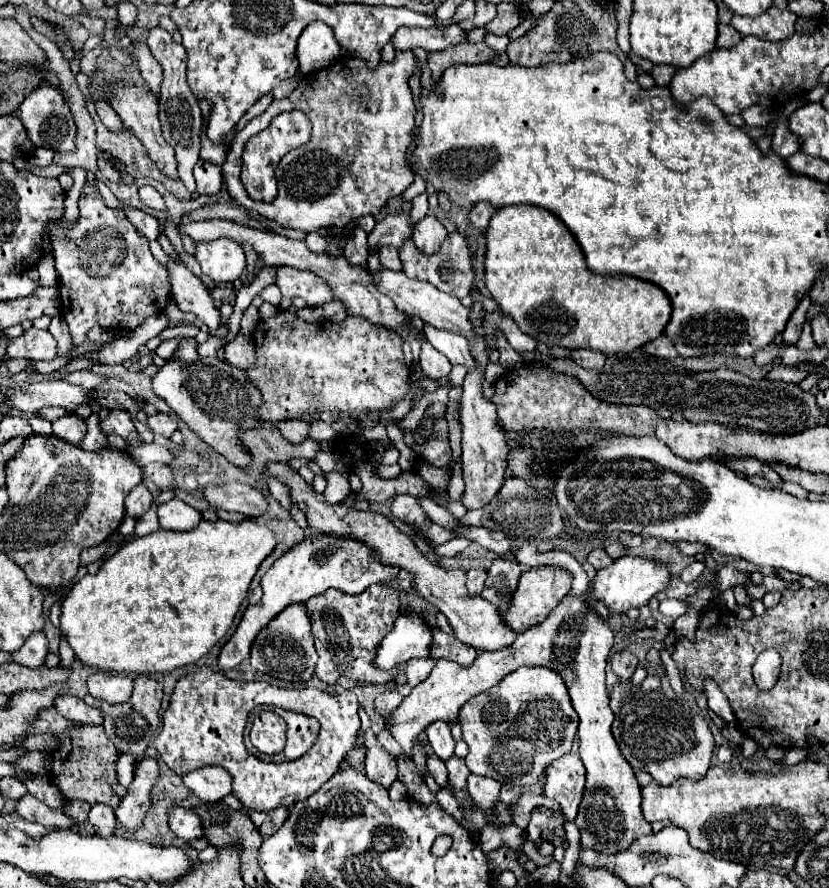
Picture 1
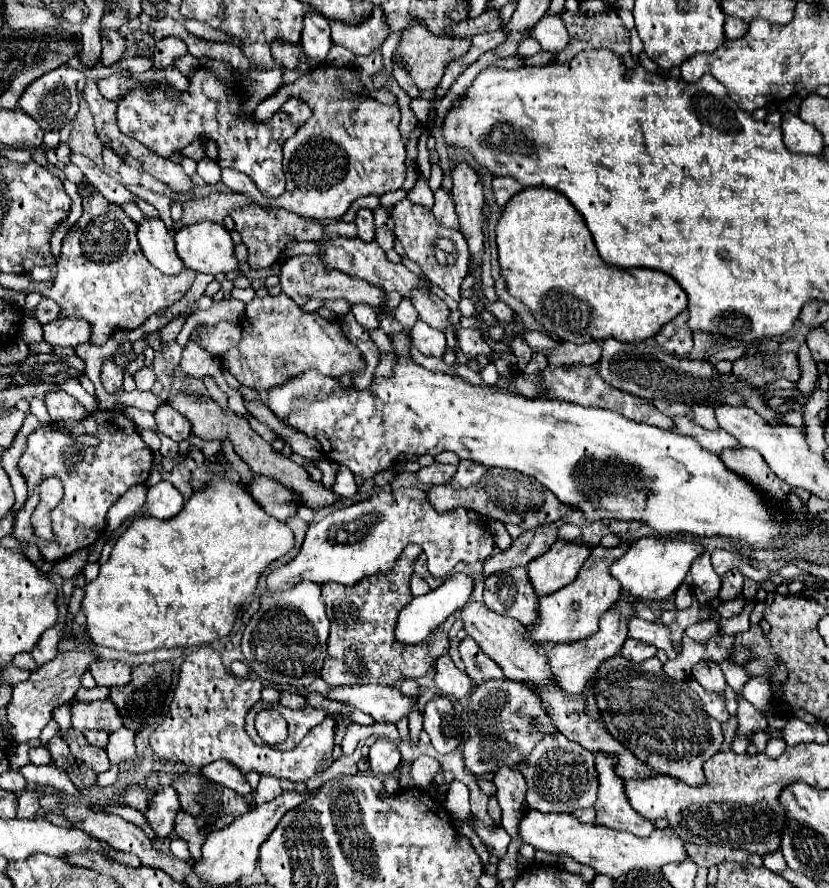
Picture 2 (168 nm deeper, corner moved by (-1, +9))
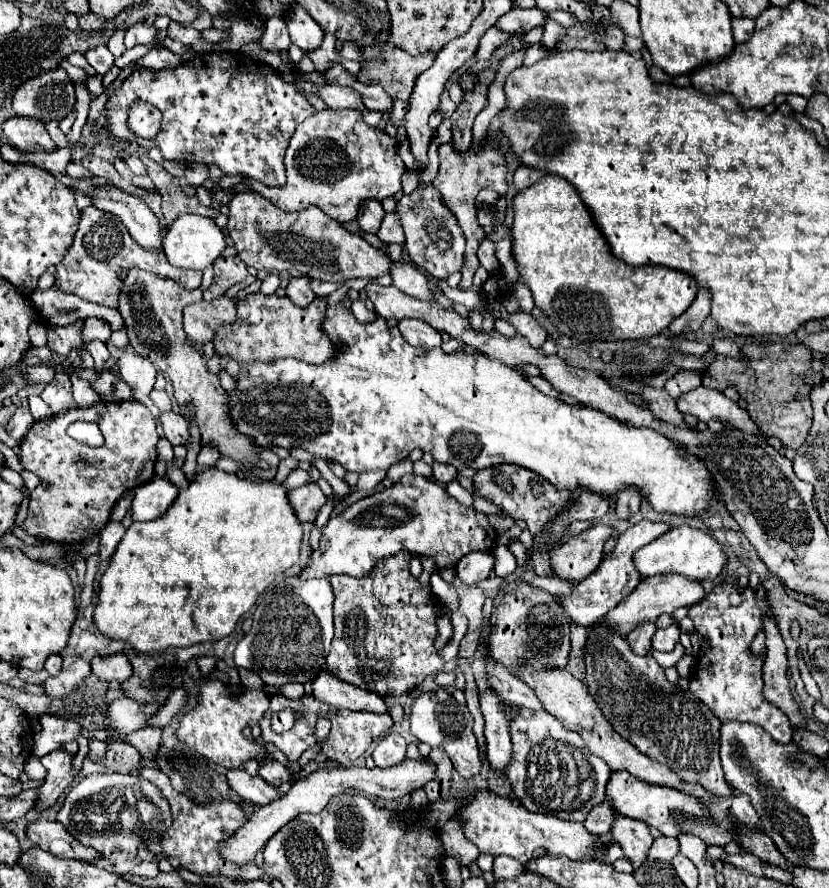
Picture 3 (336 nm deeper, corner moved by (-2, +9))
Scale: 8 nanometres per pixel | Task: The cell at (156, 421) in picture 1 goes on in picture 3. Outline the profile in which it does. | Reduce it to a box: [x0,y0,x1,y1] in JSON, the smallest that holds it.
[159,412,189,446]

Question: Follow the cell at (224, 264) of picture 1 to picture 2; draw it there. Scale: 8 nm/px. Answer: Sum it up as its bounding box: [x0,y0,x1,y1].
[176,222,240,274]

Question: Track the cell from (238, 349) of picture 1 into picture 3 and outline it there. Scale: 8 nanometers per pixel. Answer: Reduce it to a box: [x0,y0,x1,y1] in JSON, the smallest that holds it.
[183,298,237,344]

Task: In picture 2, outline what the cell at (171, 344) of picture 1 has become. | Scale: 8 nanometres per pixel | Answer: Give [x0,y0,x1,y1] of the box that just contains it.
[180,300,244,341]

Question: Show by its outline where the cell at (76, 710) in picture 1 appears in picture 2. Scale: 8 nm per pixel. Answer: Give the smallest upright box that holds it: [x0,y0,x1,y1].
[70,698,122,732]

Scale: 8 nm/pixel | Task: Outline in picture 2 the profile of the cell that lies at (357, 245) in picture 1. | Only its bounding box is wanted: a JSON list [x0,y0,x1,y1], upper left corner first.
[354,208,374,242]

